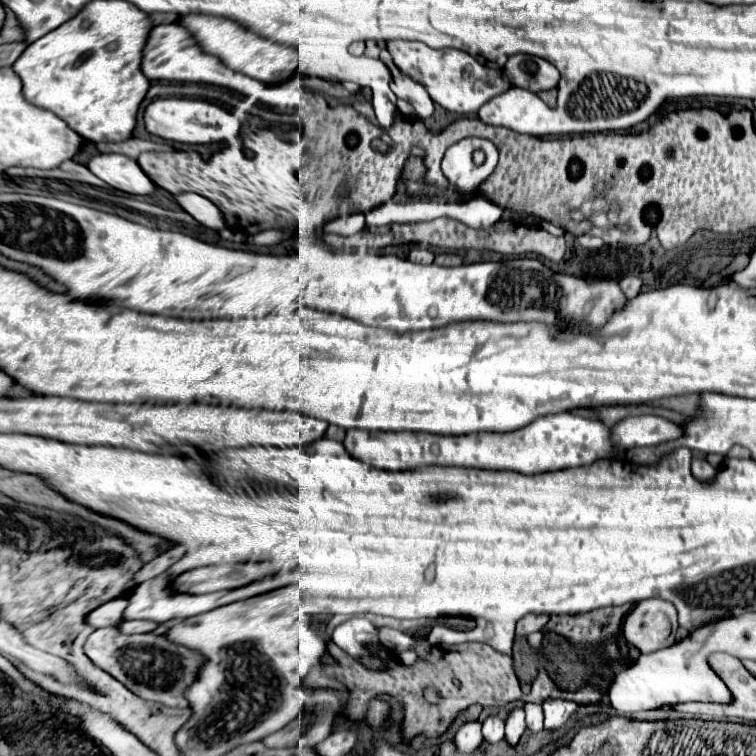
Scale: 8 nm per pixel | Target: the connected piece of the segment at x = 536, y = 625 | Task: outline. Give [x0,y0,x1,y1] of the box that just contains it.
[517,614,549,636]

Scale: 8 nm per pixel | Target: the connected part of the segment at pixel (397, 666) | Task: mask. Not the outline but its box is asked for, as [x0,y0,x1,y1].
[325,640,613,742]

